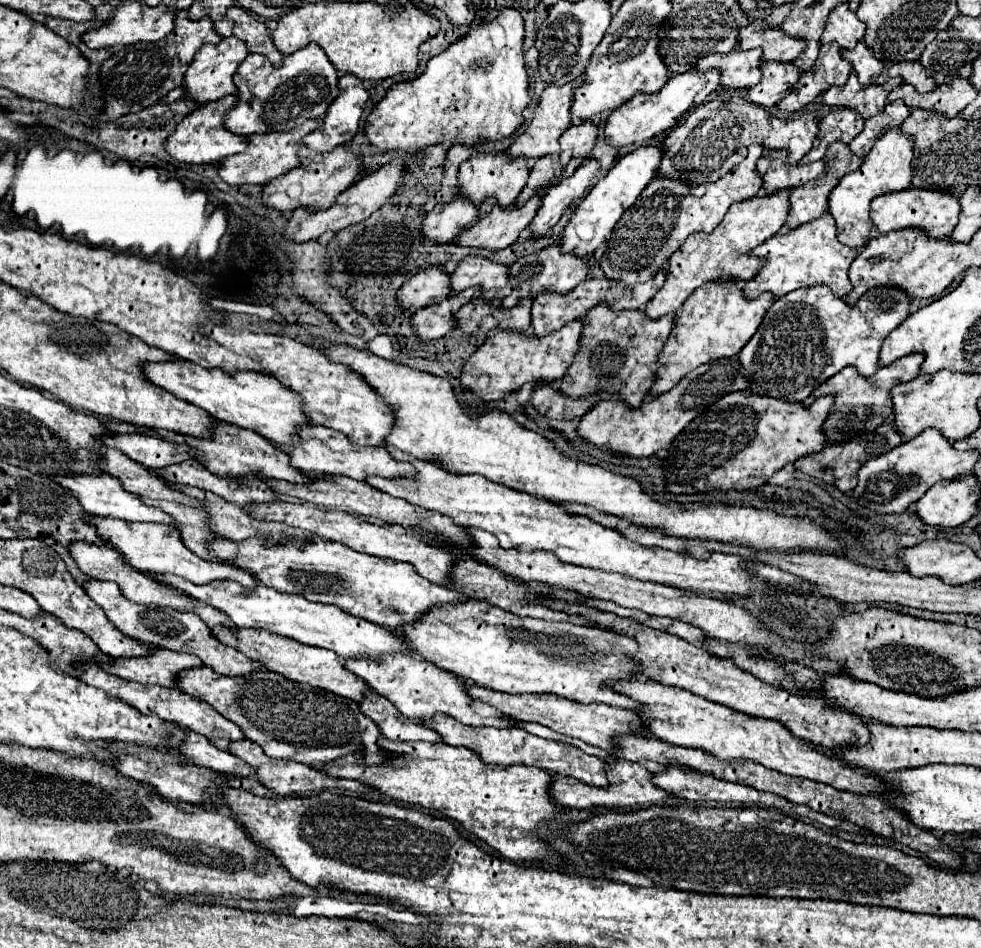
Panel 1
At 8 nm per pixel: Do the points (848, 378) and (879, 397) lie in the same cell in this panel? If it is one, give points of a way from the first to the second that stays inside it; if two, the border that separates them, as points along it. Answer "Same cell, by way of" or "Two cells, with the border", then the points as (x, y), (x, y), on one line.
Same cell, by way of (859, 395)

